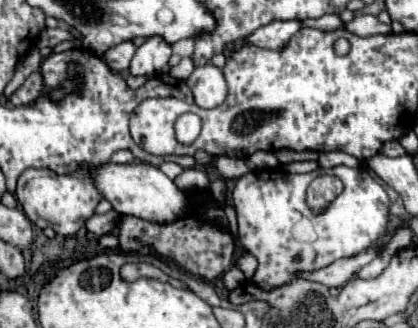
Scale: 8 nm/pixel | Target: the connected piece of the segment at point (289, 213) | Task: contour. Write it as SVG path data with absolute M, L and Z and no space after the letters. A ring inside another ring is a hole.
M334 166L328 170L318 168L308 174L290 174L290 172L284 172L278 168L254 170L254 172L244 174L236 182L236 186L232 190L232 202L234 202L236 214L238 214L238 246L258 260L258 268L250 280L262 290L274 290L278 286L292 282L300 272L314 272L314 270L326 268L328 264L332 264L340 258L362 252L364 248L368 248L368 244L374 244L384 234L384 228L388 228L388 220L390 220L388 194L366 168ZM320 174L338 176L344 182L344 192L340 196L336 196L324 208L324 212L314 214L306 204L306 188Z

